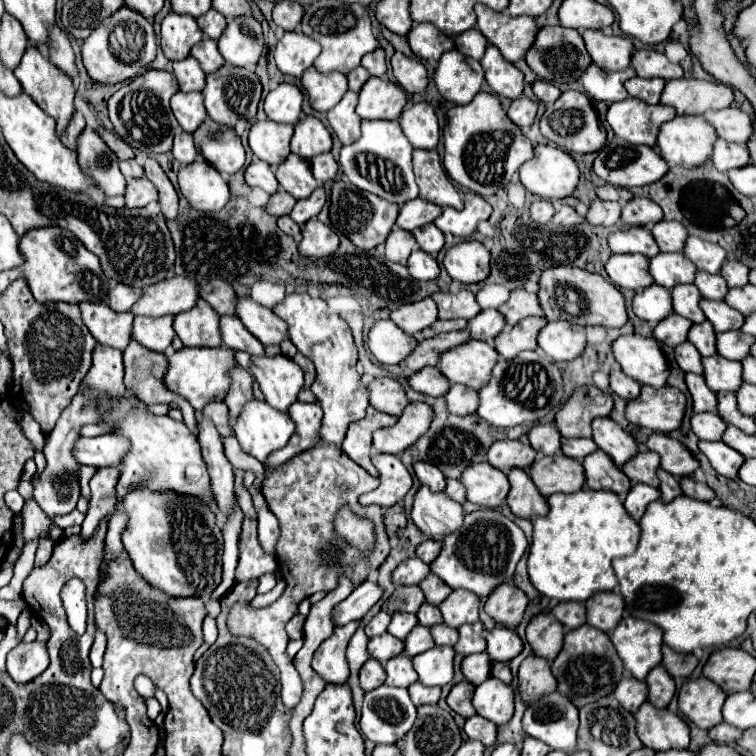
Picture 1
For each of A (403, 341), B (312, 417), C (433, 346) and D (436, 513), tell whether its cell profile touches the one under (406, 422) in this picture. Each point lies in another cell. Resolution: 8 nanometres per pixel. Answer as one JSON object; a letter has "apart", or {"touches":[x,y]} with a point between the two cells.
{"A":"apart","B":"apart","C":"apart","D":"apart"}

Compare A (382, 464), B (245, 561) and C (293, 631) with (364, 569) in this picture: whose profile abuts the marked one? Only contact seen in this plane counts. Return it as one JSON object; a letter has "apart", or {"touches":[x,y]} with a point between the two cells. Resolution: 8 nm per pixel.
{"A":{"touches":[367,492]},"B":{"touches":[277,562]},"C":{"touches":[285,626]}}

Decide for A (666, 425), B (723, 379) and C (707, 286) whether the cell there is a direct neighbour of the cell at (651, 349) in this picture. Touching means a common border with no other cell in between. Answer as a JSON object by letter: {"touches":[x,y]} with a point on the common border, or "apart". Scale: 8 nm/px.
{"A":{"touches":[653,385]},"B":"apart","C":"apart"}

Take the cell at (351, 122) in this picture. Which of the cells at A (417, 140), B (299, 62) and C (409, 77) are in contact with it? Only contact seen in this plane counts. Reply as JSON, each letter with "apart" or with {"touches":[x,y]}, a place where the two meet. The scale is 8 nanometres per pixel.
{"A":"apart","B":"apart","C":"apart"}

